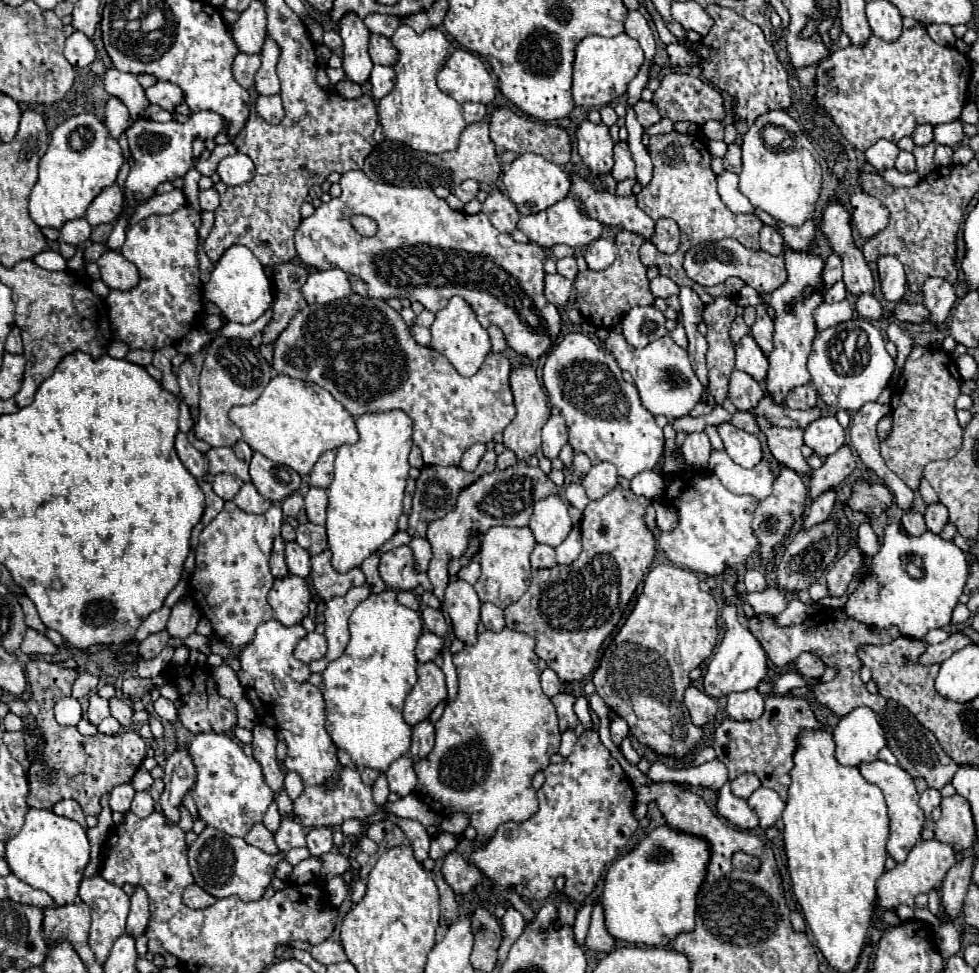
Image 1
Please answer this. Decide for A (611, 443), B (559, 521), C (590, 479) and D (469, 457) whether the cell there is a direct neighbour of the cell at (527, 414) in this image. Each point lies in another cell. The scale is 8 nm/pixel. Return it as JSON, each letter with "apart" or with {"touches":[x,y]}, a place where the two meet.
{"A":{"touches":[546,393]},"B":"apart","C":"apart","D":"apart"}

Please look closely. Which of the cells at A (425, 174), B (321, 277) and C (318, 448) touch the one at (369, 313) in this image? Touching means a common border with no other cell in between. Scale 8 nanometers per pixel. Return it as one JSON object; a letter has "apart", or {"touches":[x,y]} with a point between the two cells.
{"A":"apart","B":{"touches":[331,301]},"C":{"touches":[319,386]}}

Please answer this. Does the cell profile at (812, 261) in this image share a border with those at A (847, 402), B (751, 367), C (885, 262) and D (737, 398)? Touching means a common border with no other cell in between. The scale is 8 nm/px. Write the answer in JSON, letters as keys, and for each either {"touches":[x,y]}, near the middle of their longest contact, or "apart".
{"A":{"touches":[809,357]},"B":{"touches":[767,369]},"C":"apart","D":{"touches":[764,388]}}

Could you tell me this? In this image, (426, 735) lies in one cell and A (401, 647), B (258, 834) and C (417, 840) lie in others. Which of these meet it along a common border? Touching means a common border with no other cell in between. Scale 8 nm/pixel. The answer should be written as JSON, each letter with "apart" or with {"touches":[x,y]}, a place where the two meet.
{"A":{"touches":[410,740]},"B":"apart","C":"apart"}

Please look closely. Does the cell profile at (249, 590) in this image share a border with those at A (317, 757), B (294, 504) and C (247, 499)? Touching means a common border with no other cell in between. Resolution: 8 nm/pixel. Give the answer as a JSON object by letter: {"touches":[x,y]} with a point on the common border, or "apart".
{"A":{"touches":[255,633]},"B":{"touches":[281,509]},"C":{"touches":[248,512]}}

